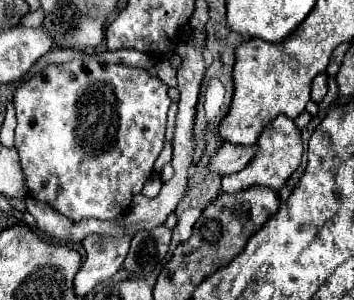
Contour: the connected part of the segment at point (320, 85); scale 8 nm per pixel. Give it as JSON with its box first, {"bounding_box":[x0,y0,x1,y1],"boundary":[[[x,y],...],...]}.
{"bounding_box":[310,73,328,103],"boundary":[[[320,73],[320,75],[314,77],[314,81],[312,81],[312,93],[310,93],[312,101],[314,101],[314,103],[320,103],[322,97],[326,95],[326,91],[328,91],[328,75],[326,75],[326,73]]]}

